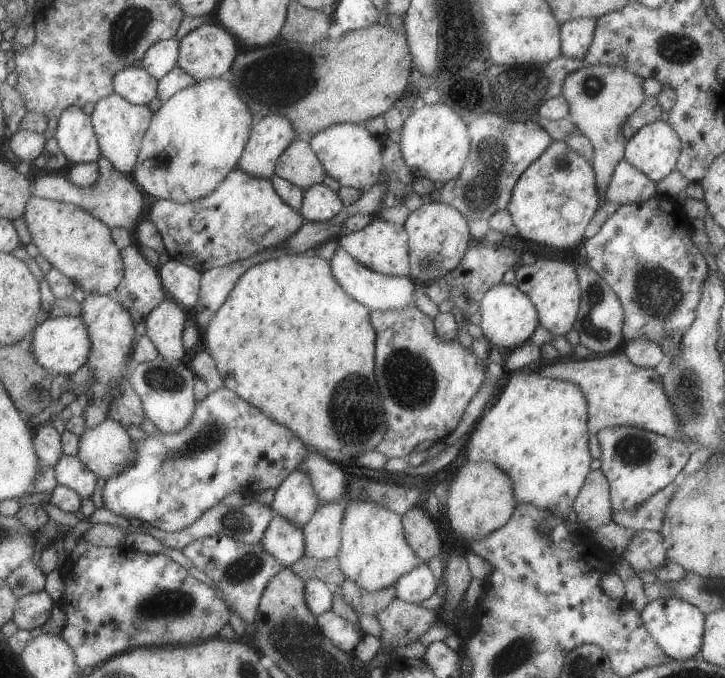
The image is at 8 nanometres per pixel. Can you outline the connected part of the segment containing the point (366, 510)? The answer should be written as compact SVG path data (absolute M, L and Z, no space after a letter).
M364 500L350 502L345 510L336 557L344 576L370 592L395 585L401 576L424 562L406 540L402 517L379 504Z

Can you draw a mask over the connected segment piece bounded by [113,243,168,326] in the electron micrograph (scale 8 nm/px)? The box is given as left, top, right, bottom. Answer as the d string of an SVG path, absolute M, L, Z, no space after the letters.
M135 243L121 250L125 275L113 295L130 314L134 324L145 324L152 312L167 296L157 267L153 267Z

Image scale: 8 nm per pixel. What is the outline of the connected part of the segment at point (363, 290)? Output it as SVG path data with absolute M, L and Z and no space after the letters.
M340 247L329 261L334 278L338 284L354 299L367 306L371 311L396 311L416 307L416 283L413 279L390 276L366 268Z

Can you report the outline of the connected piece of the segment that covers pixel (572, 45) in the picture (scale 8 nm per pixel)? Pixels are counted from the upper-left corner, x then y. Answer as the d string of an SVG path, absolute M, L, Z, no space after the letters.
M584 17L561 23L561 54L584 60L591 47L597 20Z

